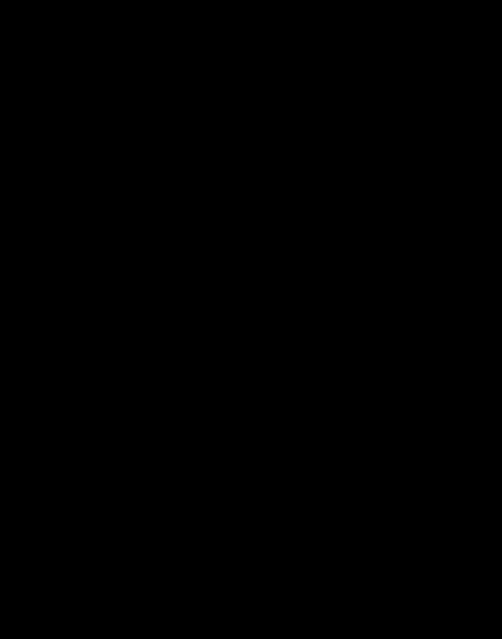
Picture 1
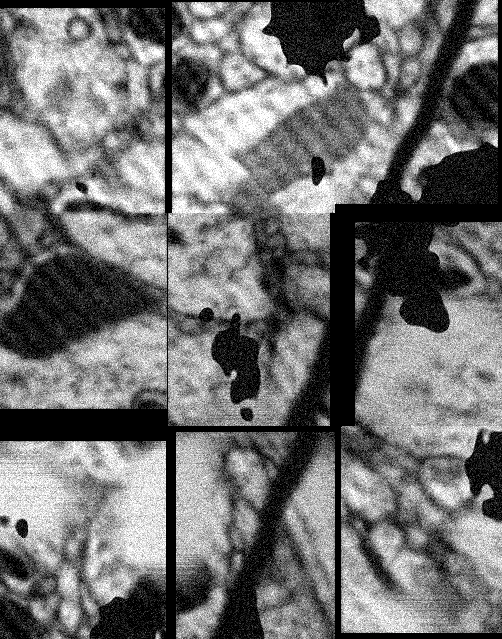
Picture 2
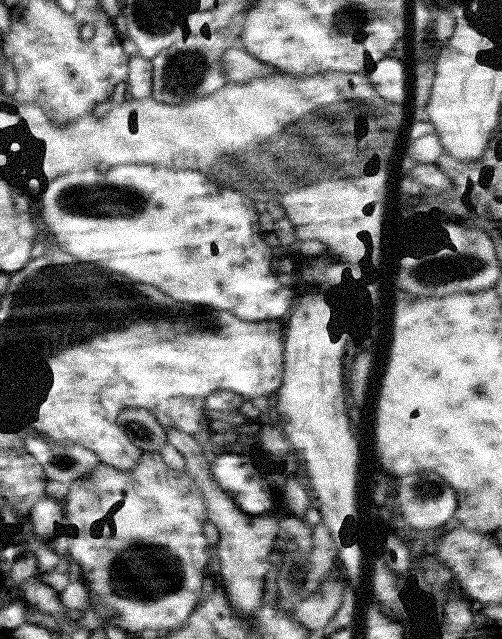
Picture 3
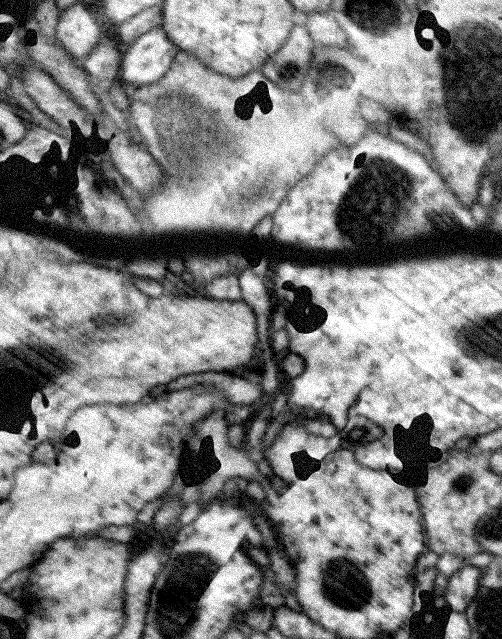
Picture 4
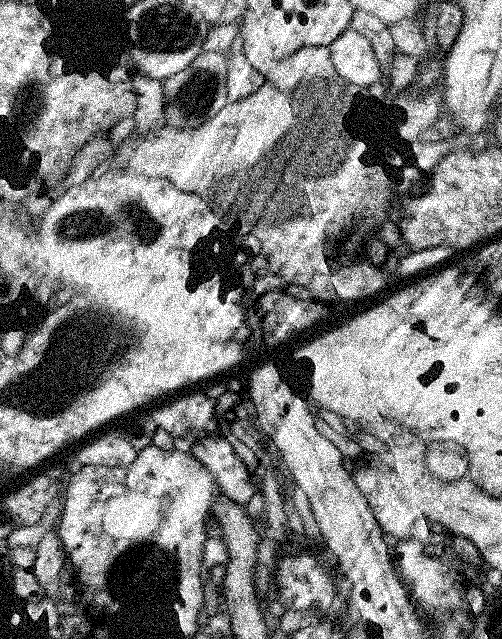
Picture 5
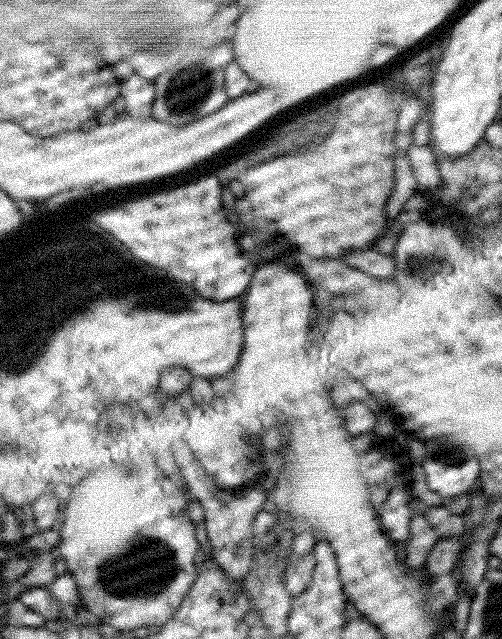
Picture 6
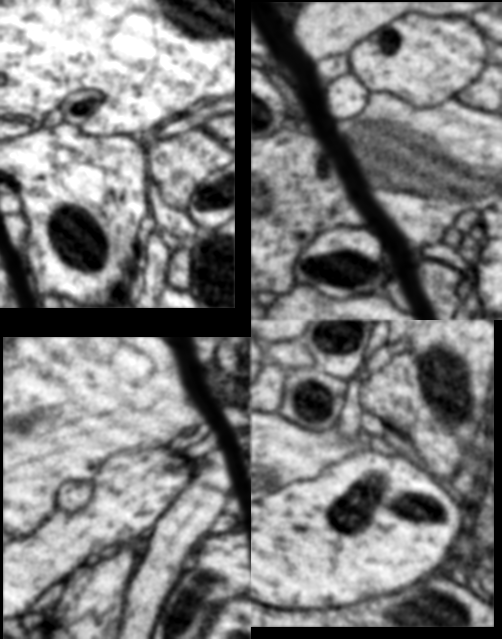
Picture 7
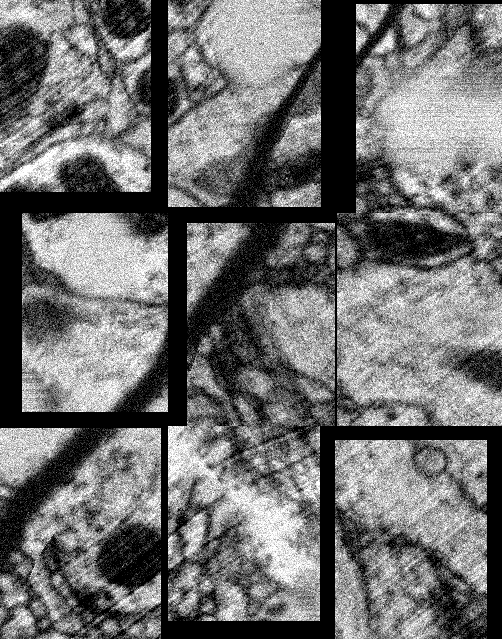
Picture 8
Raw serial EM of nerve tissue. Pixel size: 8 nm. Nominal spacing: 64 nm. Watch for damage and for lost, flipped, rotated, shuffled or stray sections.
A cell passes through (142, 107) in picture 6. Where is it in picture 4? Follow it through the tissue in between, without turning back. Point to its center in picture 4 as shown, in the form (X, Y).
(347, 123)

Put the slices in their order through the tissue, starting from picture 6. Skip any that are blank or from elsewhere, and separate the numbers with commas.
6, 3, 2, 5, 7, 8, 4

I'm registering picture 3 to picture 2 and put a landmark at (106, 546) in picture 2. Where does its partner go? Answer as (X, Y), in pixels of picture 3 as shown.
(87, 507)

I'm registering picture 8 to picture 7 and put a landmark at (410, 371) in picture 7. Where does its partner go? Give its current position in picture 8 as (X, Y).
(52, 58)

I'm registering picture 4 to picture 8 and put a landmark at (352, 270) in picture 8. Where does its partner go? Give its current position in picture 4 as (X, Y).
(131, 285)

